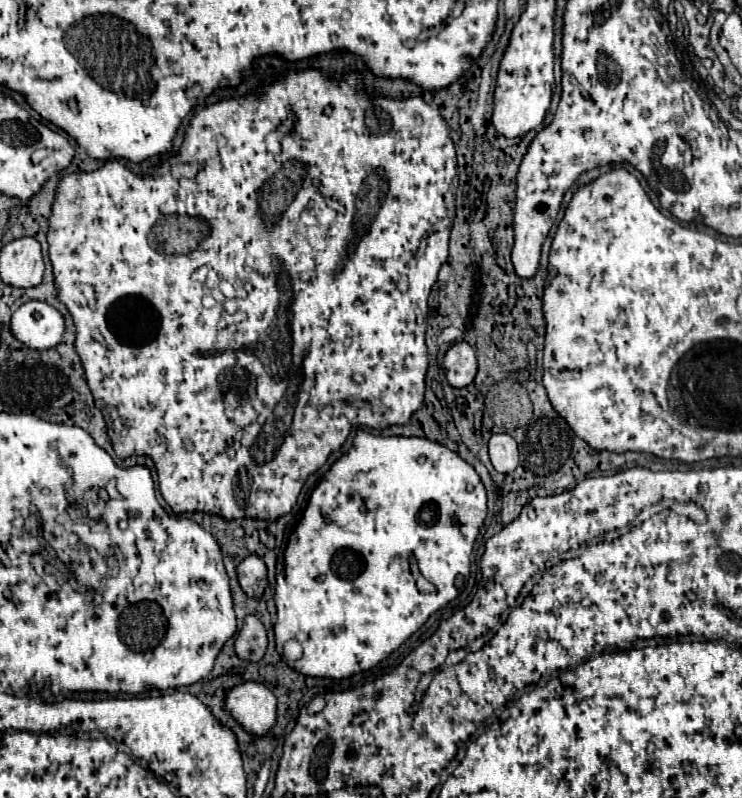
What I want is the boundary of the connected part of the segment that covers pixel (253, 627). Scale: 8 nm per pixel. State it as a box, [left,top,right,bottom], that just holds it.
[234,615,267,662]

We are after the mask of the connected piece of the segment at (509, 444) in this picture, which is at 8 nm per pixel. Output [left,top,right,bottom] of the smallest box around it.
[489,435,519,473]

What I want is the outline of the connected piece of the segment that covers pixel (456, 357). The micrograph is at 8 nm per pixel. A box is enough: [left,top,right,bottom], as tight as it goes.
[443,341,477,387]

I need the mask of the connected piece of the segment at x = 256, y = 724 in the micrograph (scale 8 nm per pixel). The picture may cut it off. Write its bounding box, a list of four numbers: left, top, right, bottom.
[223,681,277,737]

